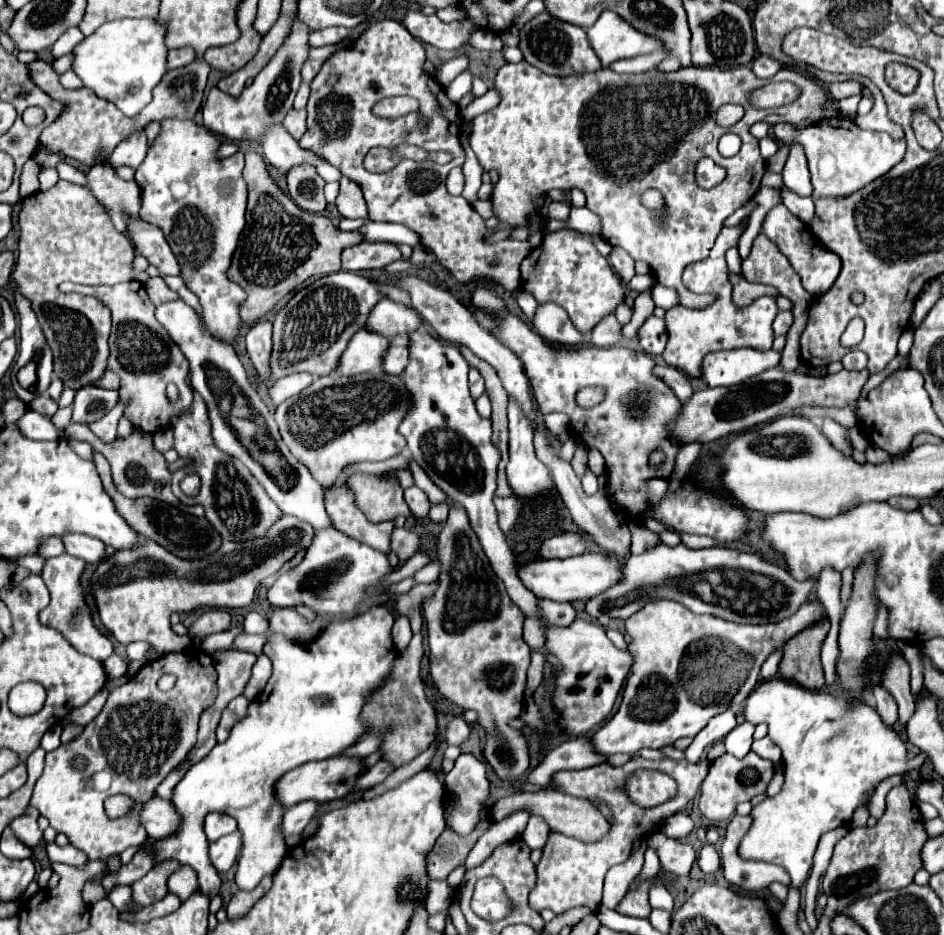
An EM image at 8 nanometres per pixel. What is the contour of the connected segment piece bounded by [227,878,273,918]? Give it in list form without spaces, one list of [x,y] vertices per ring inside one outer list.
[[[263,878],[255,890],[235,892],[231,902],[229,902],[229,906],[227,906],[227,916],[229,918],[239,918],[241,914],[245,914],[261,896],[265,896],[269,892],[271,882],[273,882],[273,878]]]

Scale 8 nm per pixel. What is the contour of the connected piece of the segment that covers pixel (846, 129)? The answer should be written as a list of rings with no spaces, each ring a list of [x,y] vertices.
[[[839,116],[813,122],[805,130],[795,130],[791,124],[777,124],[775,136],[781,138],[785,144],[799,142],[805,148],[815,198],[847,196],[889,172],[897,162],[903,160],[905,154],[903,138],[893,140],[885,132],[863,132],[853,120]]]

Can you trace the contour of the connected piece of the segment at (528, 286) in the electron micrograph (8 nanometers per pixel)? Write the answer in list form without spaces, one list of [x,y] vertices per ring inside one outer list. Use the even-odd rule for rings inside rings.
[[[577,230],[547,234],[541,246],[531,250],[521,266],[521,290],[533,294],[539,304],[555,302],[565,308],[571,322],[581,332],[589,332],[605,314],[615,312],[625,294],[623,282],[613,272],[607,258],[597,252],[593,236]]]

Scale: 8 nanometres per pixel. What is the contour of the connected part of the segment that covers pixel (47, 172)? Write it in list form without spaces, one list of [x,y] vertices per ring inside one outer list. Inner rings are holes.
[[[43,168],[39,172],[40,191],[49,190],[57,180],[59,180],[59,176],[57,176],[55,168]]]

